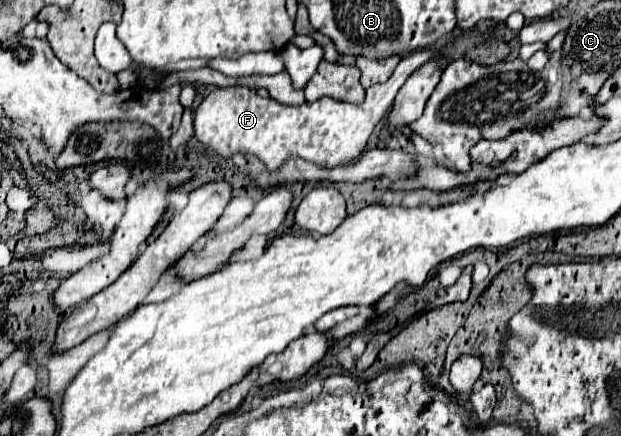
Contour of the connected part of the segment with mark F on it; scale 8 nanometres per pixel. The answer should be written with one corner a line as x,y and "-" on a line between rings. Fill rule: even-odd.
420,49
402,57
386,83
366,89
366,99
362,105
336,101
332,97
322,97
314,103
284,105
272,97
260,97
254,89
242,85
214,89
196,107
196,139
224,159
230,159
236,153
254,155
270,171
280,169
290,157
302,157
326,169
346,165
362,155
374,127
384,119
398,89
406,83
410,73
416,71
420,65
428,63
430,59
436,59
440,53
440,49

